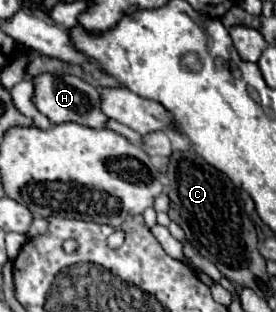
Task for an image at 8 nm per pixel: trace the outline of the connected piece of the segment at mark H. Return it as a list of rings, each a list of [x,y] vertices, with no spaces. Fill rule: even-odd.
[[[43,72],[33,78],[33,88],[33,104],[55,124],[77,122],[89,128],[103,128],[107,122],[107,116],[99,110],[99,90],[73,74],[57,76],[51,72]]]

